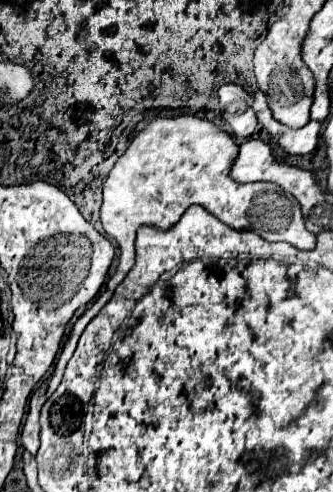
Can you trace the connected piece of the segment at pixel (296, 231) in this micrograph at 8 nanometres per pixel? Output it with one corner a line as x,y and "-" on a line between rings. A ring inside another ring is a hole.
181,115
181,117
159,117
145,125
143,131
135,135
127,151
117,159
107,179
103,181
103,205
101,205
101,223
109,237
113,237
121,249
119,269
107,281
107,287
92,306
75,322
69,335
69,341
61,346
55,371
45,379
29,401
29,413
21,431
21,443
29,453
39,449
39,413
43,403
53,395
57,385
63,379
65,368
71,359
78,340
88,323
111,299
115,287
125,279
129,269
135,263
135,233
141,225
159,227
163,231
177,225
181,215
191,205
205,207
225,225
237,231
255,231
265,241
285,241
299,249
315,249
317,237
307,231
305,221
295,221
301,215
299,201
273,183
237,183
231,179
231,167
239,153
239,145
231,135
221,131
211,121

